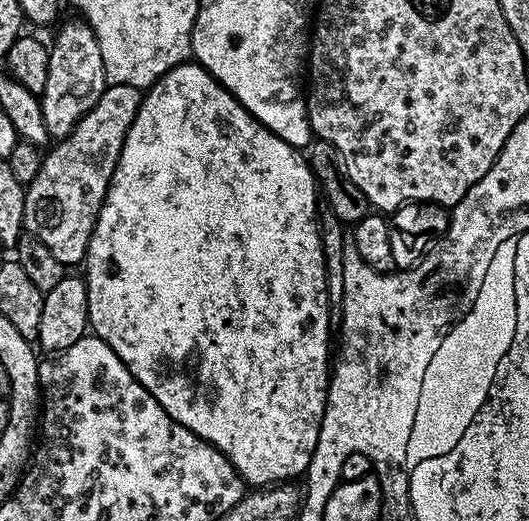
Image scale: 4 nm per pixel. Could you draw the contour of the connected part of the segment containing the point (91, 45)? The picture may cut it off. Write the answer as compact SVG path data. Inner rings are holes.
M75 16L72 22L67 22L55 34L55 39L49 42L49 76L45 80L45 88L41 95L43 111L45 112L45 128L52 139L65 138L69 132L73 132L75 125L82 120L85 112L101 100L103 91L107 89L107 73L105 64L101 60L101 44L97 44L97 36L88 22L84 22L82 17Z

